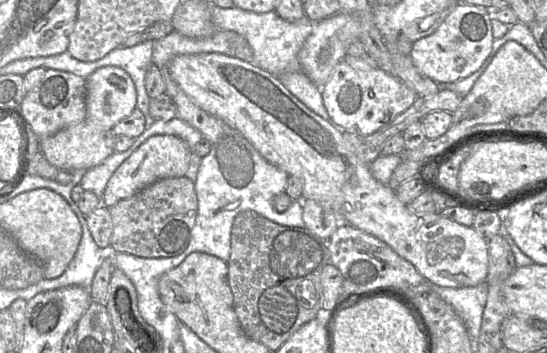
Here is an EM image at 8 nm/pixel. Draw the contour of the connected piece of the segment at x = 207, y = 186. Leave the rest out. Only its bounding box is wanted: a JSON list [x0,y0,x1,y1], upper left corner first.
[153,37,303,258]

